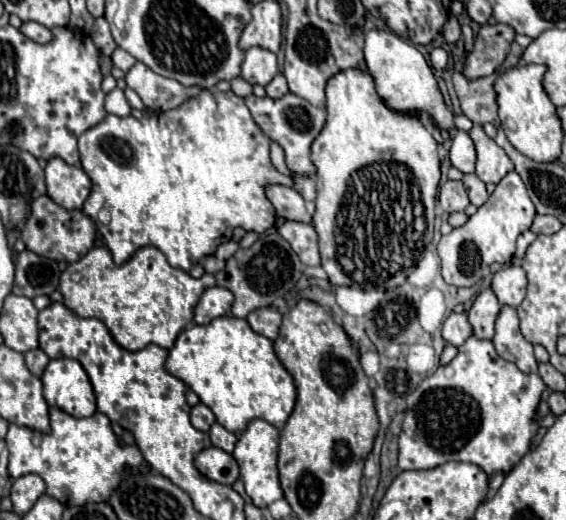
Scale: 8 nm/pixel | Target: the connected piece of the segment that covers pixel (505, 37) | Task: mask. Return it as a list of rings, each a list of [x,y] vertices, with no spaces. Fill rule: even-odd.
[[[503,23],[483,25],[475,37],[475,47],[465,59],[463,75],[477,79],[481,75],[493,75],[503,65],[509,47],[515,39],[515,29]]]

